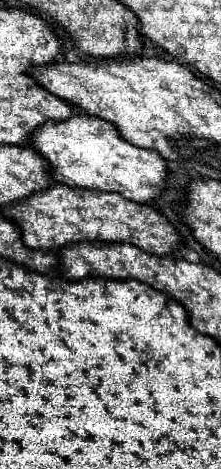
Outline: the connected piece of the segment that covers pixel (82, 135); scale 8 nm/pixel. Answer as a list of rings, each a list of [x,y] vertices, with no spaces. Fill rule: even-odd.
[[[77,113],[65,121],[47,121],[31,135],[29,147],[49,163],[51,179],[67,187],[115,191],[135,203],[151,201],[165,189],[165,159],[157,151],[133,147],[117,135],[113,125],[99,117]]]

